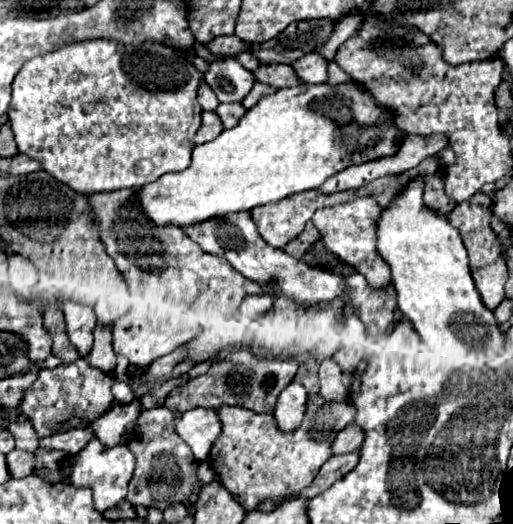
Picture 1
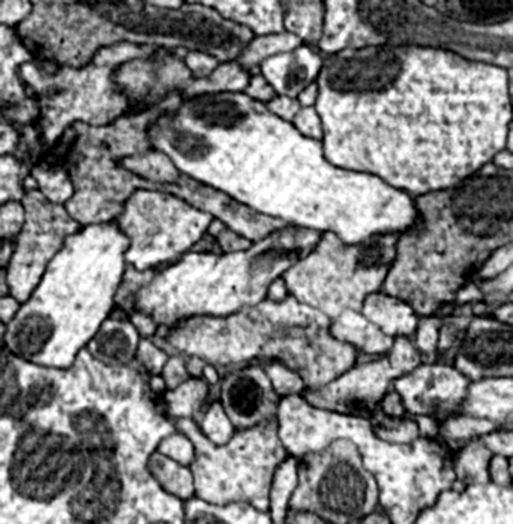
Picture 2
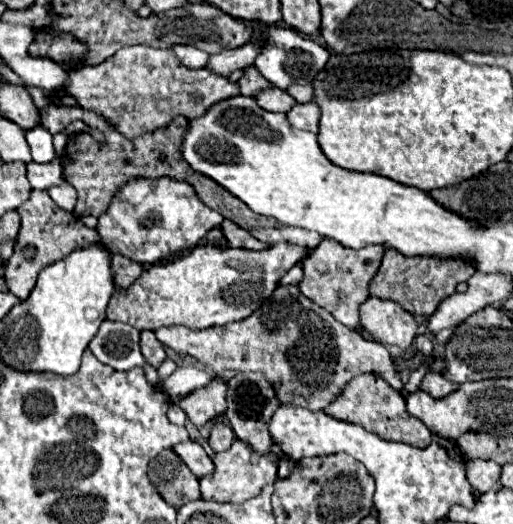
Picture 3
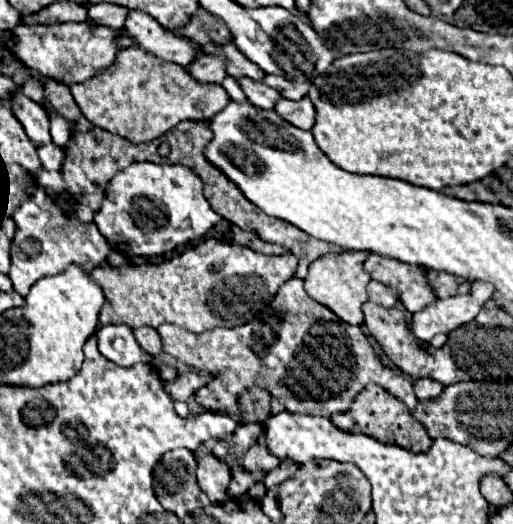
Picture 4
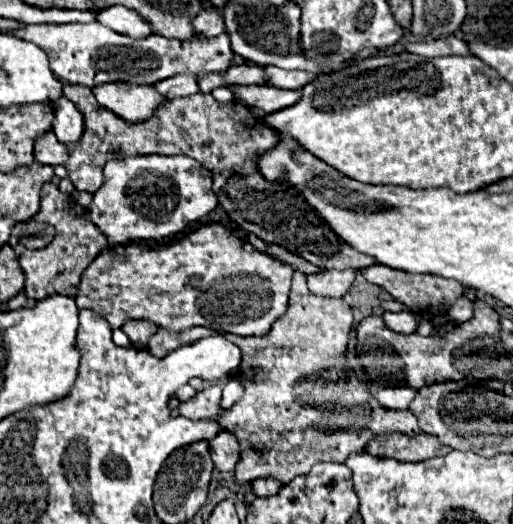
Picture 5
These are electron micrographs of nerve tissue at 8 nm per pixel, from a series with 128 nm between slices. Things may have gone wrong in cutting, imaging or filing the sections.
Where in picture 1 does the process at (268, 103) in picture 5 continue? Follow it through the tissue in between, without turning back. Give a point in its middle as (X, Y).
(211, 126)

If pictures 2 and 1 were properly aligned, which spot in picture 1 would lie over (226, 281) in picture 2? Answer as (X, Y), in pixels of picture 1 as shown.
(292, 282)

